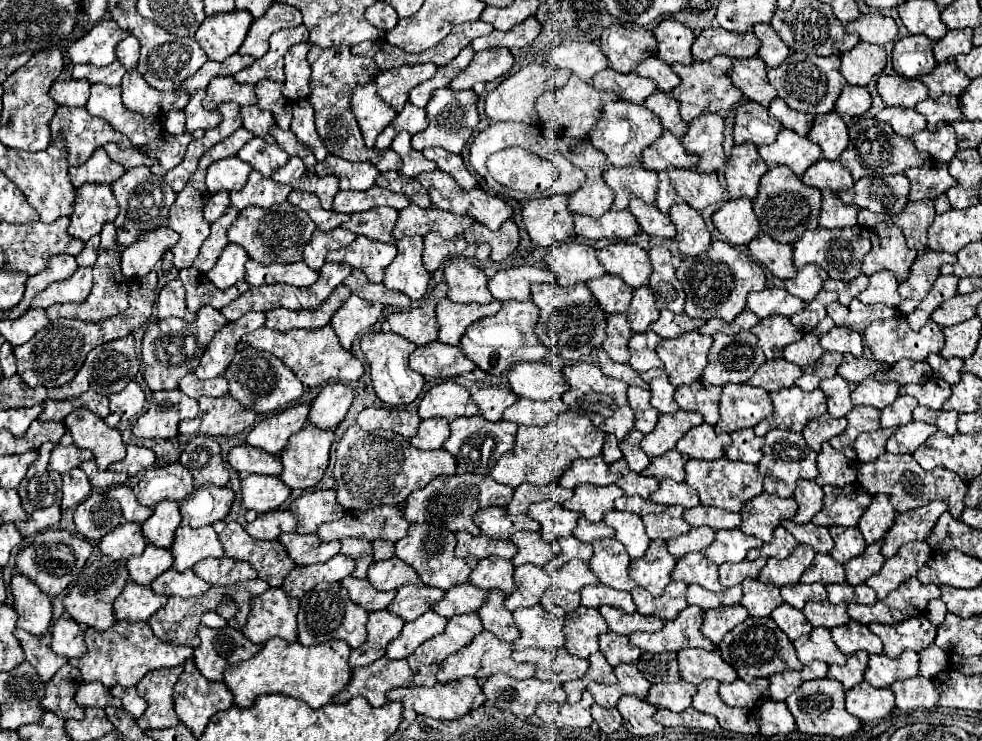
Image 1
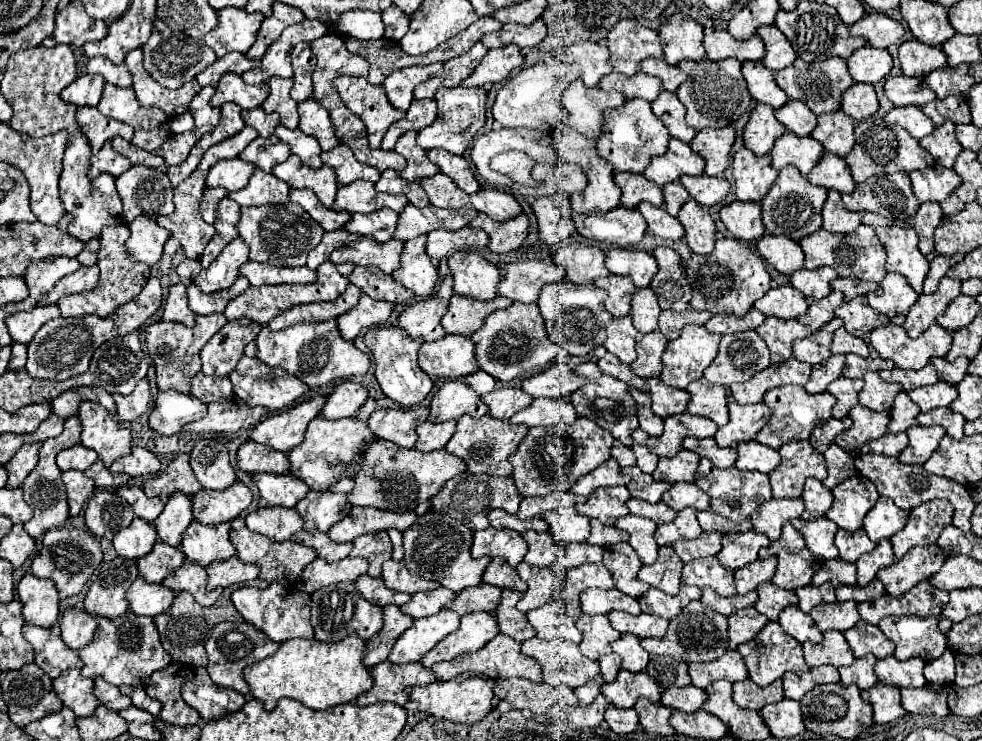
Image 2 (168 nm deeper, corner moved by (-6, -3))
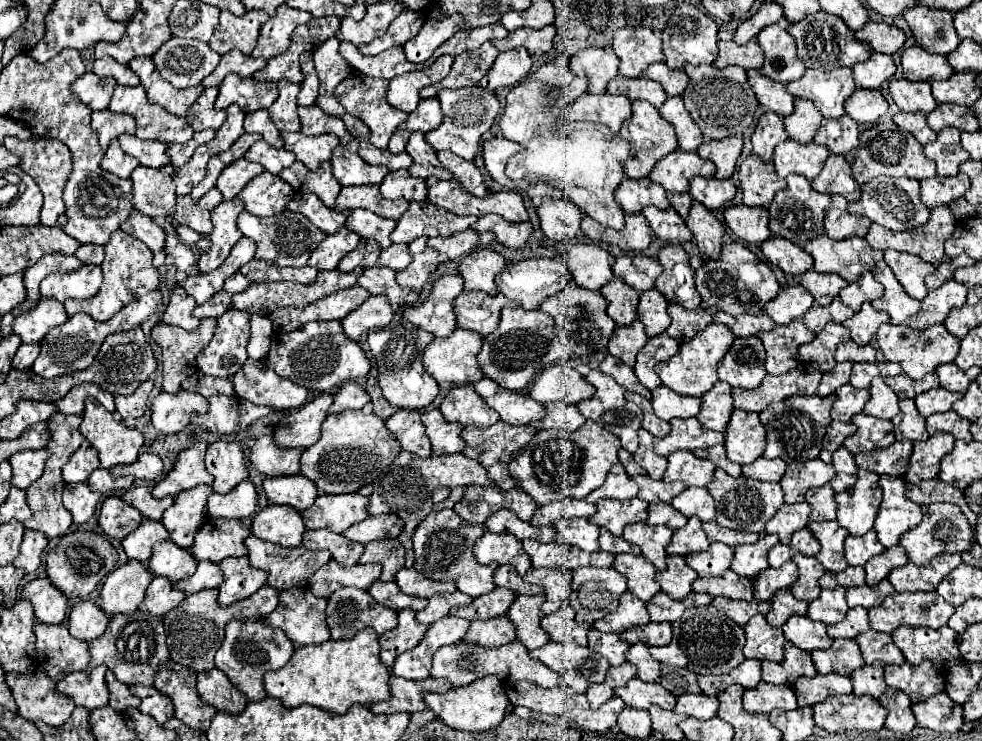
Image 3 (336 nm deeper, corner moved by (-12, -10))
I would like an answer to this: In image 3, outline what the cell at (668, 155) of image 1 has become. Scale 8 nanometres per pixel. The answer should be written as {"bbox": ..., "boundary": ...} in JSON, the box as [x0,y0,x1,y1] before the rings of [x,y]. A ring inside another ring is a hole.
{"bbox":[650,149,714,193],"boundary":[[[676,149],[668,157],[660,159],[650,173],[654,183],[674,193],[688,191],[688,185],[694,177],[714,177],[714,165],[712,161],[700,159],[698,153],[688,153],[682,149]]]}

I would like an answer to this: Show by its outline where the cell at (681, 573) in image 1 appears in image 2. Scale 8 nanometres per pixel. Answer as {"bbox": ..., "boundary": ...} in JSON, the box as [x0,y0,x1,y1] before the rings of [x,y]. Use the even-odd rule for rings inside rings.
{"bbox":[682,556,734,596],"boundary":[[[716,556],[698,558],[694,562],[684,564],[682,582],[692,584],[698,588],[712,588],[722,596],[734,596],[734,570],[724,568]]]}

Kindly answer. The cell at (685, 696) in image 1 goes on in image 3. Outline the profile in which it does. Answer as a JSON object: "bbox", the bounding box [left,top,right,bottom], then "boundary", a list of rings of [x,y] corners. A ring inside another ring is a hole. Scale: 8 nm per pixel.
{"bbox":[674,695,718,719],"boundary":[[[680,695],[674,707],[674,713],[696,717],[696,719],[712,719],[718,709],[718,699],[708,695]]]}

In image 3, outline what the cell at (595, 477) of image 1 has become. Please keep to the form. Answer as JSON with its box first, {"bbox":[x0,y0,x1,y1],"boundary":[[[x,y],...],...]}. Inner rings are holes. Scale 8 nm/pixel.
{"bbox":[586,463,638,503],"boundary":[[[616,463],[616,465],[610,469],[610,473],[608,473],[606,483],[604,483],[602,487],[598,487],[596,491],[592,491],[592,493],[586,497],[586,501],[588,501],[588,503],[596,503],[598,499],[604,499],[604,497],[606,497],[606,499],[626,501],[626,499],[636,497],[636,493],[638,493],[636,483],[626,475],[624,467],[622,467],[620,463]]]}

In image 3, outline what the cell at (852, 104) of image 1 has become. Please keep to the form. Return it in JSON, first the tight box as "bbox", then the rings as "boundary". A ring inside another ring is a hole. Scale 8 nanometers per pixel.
{"bbox":[846,89,888,123],"boundary":[[[856,89],[846,101],[846,115],[856,123],[874,123],[888,111],[888,103],[880,91]]]}

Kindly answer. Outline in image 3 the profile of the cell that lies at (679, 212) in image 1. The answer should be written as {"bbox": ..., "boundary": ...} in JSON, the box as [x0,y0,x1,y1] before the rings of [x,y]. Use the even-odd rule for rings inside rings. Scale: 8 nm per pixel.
{"bbox":[686,201,724,259],"boundary":[[[694,201],[692,209],[688,213],[686,225],[694,233],[700,253],[710,259],[718,259],[722,253],[724,227],[716,219],[716,215],[710,209],[704,209],[704,205],[700,205],[698,201]]]}

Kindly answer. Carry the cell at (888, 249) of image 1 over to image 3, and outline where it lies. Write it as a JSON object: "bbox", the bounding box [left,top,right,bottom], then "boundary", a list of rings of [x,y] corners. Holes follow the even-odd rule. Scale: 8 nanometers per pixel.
{"bbox":[884,249,934,301],"boundary":[[[892,249],[884,251],[884,261],[894,271],[896,279],[902,283],[902,287],[906,289],[906,293],[912,299],[922,301],[928,295],[924,279],[926,279],[926,275],[930,275],[934,271],[932,263],[922,261],[918,255],[900,253],[900,251],[892,251]]]}

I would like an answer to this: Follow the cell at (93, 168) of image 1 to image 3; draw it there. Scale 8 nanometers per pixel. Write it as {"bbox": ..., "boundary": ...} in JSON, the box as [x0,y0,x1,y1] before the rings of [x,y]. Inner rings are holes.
{"bbox":[100,141,140,179],"boundary":[[[112,141],[112,145],[108,147],[108,151],[104,153],[104,159],[102,159],[102,163],[100,163],[100,167],[102,167],[104,171],[108,171],[108,173],[112,173],[112,175],[116,175],[116,177],[122,177],[122,179],[128,179],[138,165],[140,165],[140,163],[138,163],[134,157],[128,157],[128,155],[120,149],[118,141]]]}

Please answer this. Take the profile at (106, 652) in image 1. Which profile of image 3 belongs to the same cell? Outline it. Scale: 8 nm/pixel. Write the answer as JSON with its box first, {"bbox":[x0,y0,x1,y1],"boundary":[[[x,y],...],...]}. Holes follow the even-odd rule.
{"bbox":[88,611,170,687],"boundary":[[[136,611],[132,615],[112,617],[106,633],[90,643],[90,655],[92,655],[92,661],[88,669],[106,665],[118,681],[126,685],[150,687],[154,683],[158,667],[170,659],[162,619],[142,611]]]}

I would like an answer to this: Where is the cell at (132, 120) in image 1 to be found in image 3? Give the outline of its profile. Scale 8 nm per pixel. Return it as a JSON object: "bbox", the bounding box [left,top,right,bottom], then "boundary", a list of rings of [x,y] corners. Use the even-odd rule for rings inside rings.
{"bbox":[110,85,192,145],"boundary":[[[116,85],[110,101],[112,113],[126,113],[136,119],[136,137],[142,141],[160,141],[164,145],[186,143],[192,137],[192,127],[184,117],[176,117],[148,103],[144,87]]]}

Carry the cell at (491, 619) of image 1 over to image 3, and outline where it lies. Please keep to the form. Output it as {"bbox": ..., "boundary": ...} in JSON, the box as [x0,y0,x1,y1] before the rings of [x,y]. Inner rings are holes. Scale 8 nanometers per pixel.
{"bbox":[508,595,550,651],"boundary":[[[518,595],[516,601],[508,609],[508,619],[516,627],[516,639],[522,641],[530,651],[542,647],[550,641],[550,637],[540,627],[540,605],[544,603],[544,595]]]}

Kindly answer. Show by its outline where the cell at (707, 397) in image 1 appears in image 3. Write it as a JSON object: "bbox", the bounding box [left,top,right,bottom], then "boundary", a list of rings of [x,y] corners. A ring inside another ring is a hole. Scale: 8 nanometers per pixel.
{"bbox":[696,383,734,431],"boundary":[[[716,383],[708,393],[702,395],[702,411],[696,417],[706,429],[724,431],[728,427],[730,415],[734,411],[730,391],[732,387],[726,383]]]}

